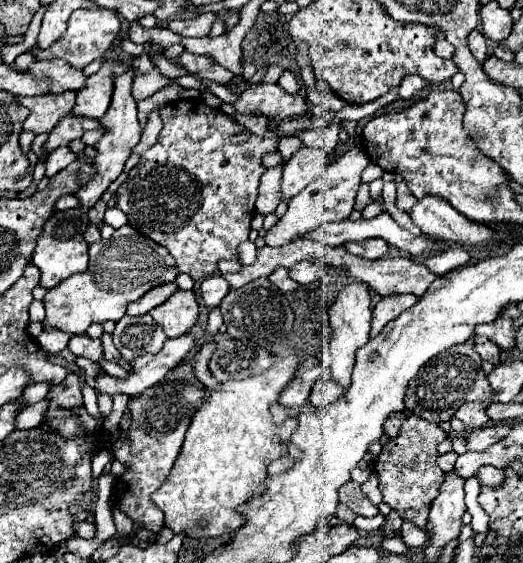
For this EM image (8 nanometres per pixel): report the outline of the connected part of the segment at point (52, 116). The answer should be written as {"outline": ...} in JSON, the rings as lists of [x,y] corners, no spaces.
{"outline":[[[76,92],[62,94],[42,94],[42,96],[16,96],[16,102],[30,110],[24,120],[24,130],[32,130],[36,134],[50,132],[58,120],[74,108]]]}

